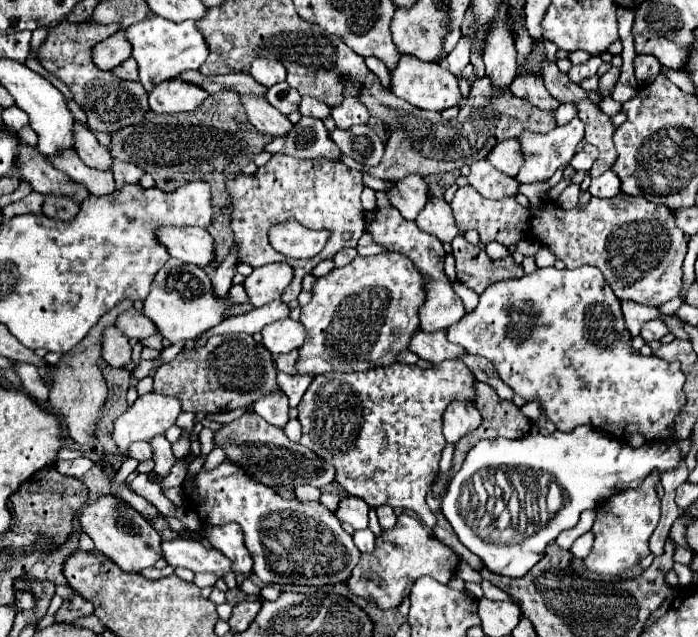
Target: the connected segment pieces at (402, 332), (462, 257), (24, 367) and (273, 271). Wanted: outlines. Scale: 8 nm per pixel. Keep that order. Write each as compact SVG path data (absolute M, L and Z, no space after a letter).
M389 251L373 257L355 257L345 267L335 267L331 273L317 279L313 299L301 307L301 323L307 327L307 339L299 349L297 375L321 375L329 371L353 373L385 367L397 361L397 355L409 349L411 337L419 331L419 307L425 303L425 277L409 261L409 257Z
M457 235L451 241L451 247L457 259L457 279L479 295L483 289L497 281L517 279L525 275L523 267L517 265L513 257L489 259L483 245L471 245L463 239L463 235Z
M19 363L19 365L15 367L15 373L23 379L25 391L27 391L35 401L39 401L41 405L45 405L47 399L49 399L49 389L43 385L37 367L33 367L33 365L29 365L29 363Z
M269 263L253 269L245 279L245 291L251 297L251 305L263 307L271 301L279 301L285 287L293 281L293 267L287 263Z

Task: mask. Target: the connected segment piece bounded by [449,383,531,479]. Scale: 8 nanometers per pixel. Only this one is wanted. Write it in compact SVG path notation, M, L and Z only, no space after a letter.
M477 383L477 401L475 407L479 409L483 423L479 429L469 433L465 439L461 439L455 445L455 455L453 455L453 467L449 479L461 469L461 463L467 455L467 451L481 439L495 439L495 437L505 437L505 439L519 439L525 437L531 429L531 421L521 413L521 409L513 401L503 401L499 399L497 391L487 385L487 383Z

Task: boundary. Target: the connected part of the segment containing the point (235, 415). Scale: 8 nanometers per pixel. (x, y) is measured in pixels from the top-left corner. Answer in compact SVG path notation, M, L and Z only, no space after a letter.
M240 407L235 411L226 412L226 413L211 413L207 416L211 418L212 421L216 421L221 424L227 424L234 421L235 419L238 419L241 415L243 415L244 413L250 410L251 407Z

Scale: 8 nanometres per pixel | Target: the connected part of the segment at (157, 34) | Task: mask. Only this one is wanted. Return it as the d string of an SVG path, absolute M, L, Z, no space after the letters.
M153 15L149 21L141 21L139 25L125 29L125 33L133 45L133 59L139 63L139 81L147 91L165 79L173 79L185 69L199 69L209 57L207 41L191 19L173 23L169 19Z

